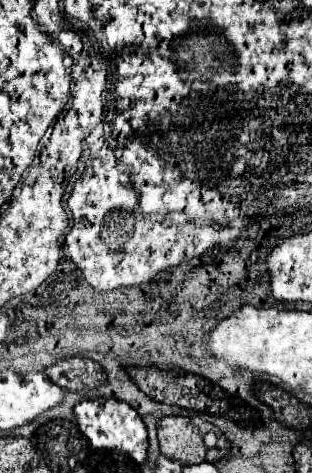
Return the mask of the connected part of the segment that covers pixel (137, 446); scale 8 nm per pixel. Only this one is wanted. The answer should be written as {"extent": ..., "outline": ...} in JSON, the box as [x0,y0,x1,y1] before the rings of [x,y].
{"extent":[73,397,147,451],"outline":[[[113,397],[83,399],[73,407],[77,425],[81,433],[89,439],[93,449],[117,449],[117,451],[145,451],[147,449],[147,429],[141,417],[125,401]]]}

